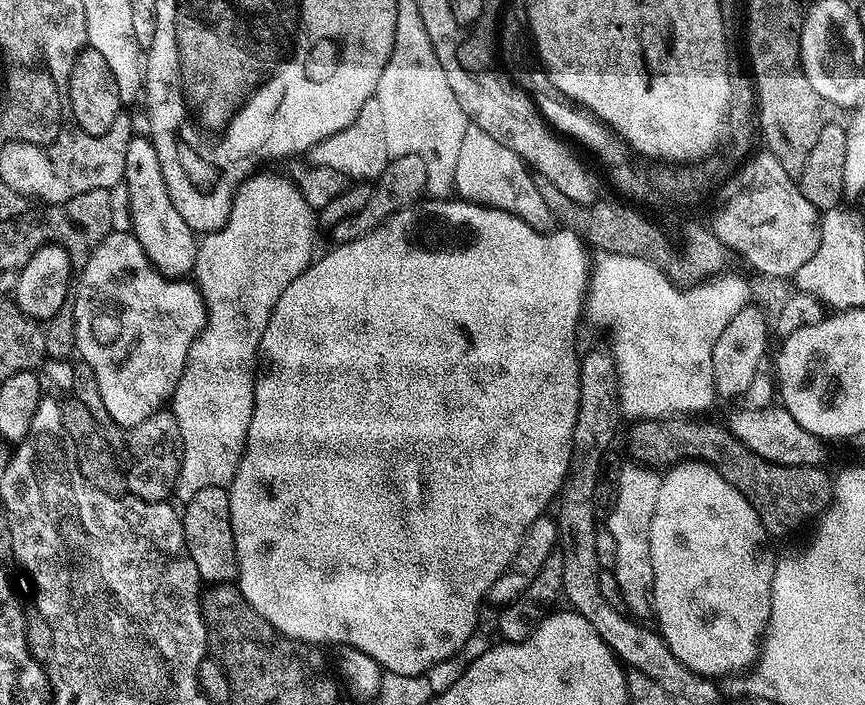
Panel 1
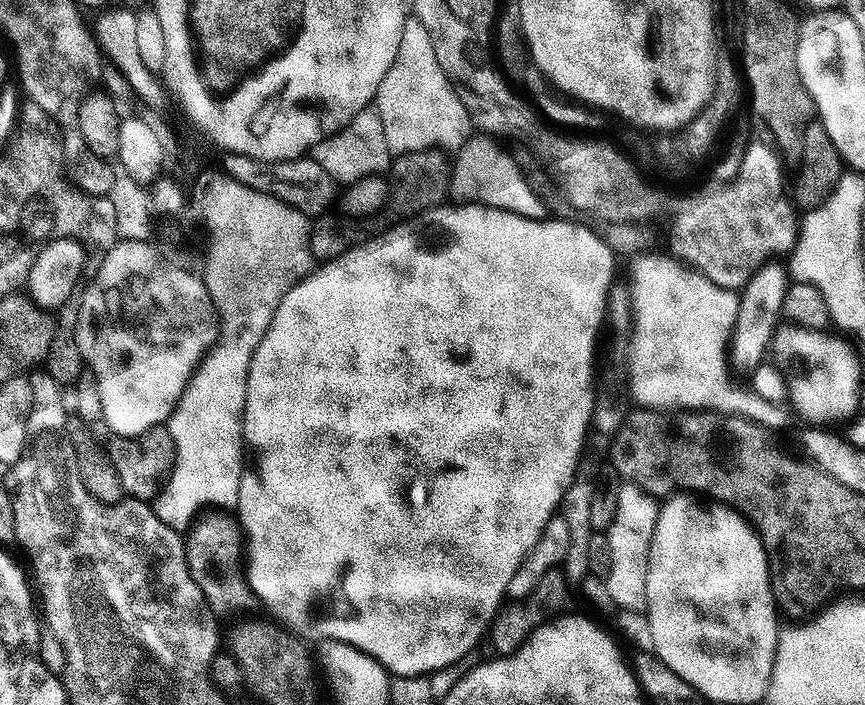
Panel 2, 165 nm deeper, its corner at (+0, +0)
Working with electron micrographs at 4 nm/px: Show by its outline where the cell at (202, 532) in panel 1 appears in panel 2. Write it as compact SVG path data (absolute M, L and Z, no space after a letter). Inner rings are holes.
M212 514L209 516L212 517L209 520L201 519L186 536L184 553L186 554L186 562L188 563L190 574L194 578L194 582L198 582L198 590L202 590L202 594L206 598L210 610L216 617L224 618L224 616L236 615L236 617L239 617L241 614L251 613L248 611L254 606L257 607L258 599L248 584L248 577L246 575L246 541L244 539L244 529L241 528L239 519L235 515Z

